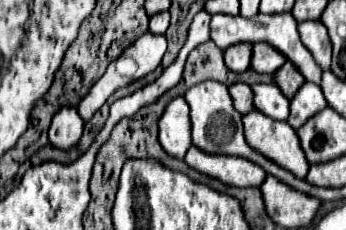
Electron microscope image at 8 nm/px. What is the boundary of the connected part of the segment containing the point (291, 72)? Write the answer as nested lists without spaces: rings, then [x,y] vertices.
[[[286,61],[276,73],[274,73],[274,83],[280,87],[280,91],[292,99],[296,95],[296,91],[304,85],[304,77],[302,73],[298,73],[298,69],[294,69],[294,65],[290,65],[290,61]]]

